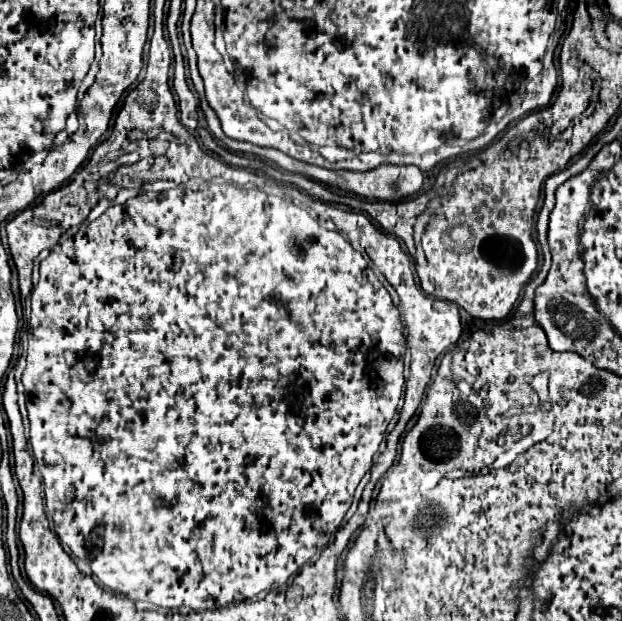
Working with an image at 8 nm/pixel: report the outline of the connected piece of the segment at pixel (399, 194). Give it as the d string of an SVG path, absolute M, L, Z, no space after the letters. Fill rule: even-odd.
M187 48L187 64L189 64L189 70L191 70L191 80L193 80L193 86L197 90L197 94L201 96L201 110L205 114L205 120L209 124L209 130L213 132L213 136L217 136L217 140L221 140L229 150L233 152L241 152L241 154L253 154L257 158L263 158L267 162L273 162L275 166L287 170L287 172L297 172L297 174L303 174L303 176L309 176L321 184L327 184L327 186L335 186L335 188L341 188L345 192L353 192L361 198L367 198L367 200L383 200L383 202L399 202L399 200L405 200L405 198L411 198L411 196L417 196L421 190L423 190L423 182L425 182L425 176L423 172L417 168L417 166L389 166L389 164L383 164L379 168L373 168L373 170L367 170L367 172L349 172L349 170L325 170L325 168L319 168L319 166L311 166L311 164L305 164L301 160L295 160L279 150L273 150L273 148L259 148L259 146L253 146L249 142L237 142L237 140L231 140L223 134L221 130L221 124L215 116L215 112L209 108L207 100L205 100L205 94L203 94L203 80L199 76L199 70L197 70L197 60L195 60L195 52L193 48Z

